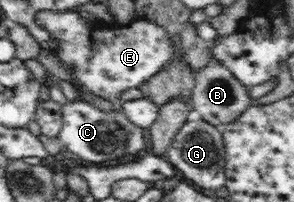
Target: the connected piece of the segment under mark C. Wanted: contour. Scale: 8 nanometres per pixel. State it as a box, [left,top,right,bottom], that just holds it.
[58,100,146,165]

